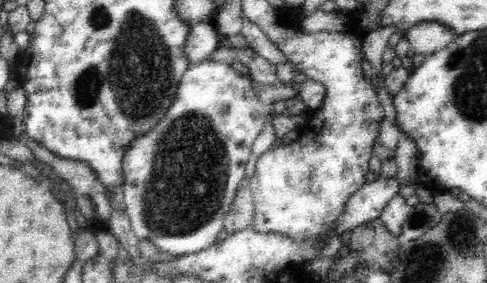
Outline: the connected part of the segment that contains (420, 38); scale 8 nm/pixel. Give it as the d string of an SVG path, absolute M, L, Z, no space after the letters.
M436 21L419 22L405 32L410 48L417 54L434 54L454 40L454 31Z

